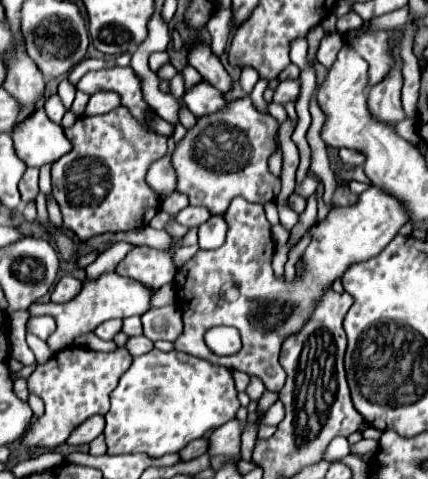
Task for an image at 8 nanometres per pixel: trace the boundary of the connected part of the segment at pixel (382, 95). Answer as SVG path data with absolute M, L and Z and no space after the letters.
M399 42L393 46L393 56L395 56L395 66L389 72L389 76L379 82L377 86L370 89L367 97L368 109L372 117L380 122L397 126L397 122L405 120L407 114L403 112L403 106L399 102L401 96L401 86L403 86L403 76L401 76L401 58L399 58Z

